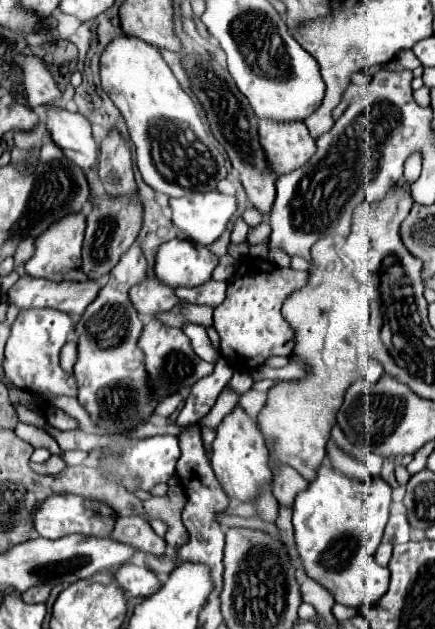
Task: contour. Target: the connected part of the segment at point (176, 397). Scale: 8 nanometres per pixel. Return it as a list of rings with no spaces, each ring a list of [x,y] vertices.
[[[175,392],[175,394],[170,394],[161,400],[163,402],[160,402],[155,407],[153,414],[164,415],[165,417],[169,417],[182,401],[182,396],[181,394],[179,394],[179,392]]]

